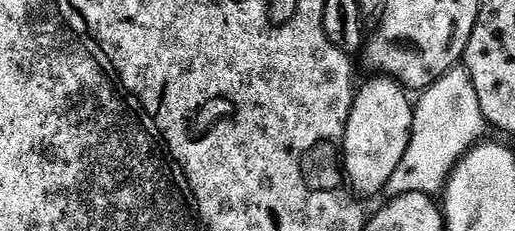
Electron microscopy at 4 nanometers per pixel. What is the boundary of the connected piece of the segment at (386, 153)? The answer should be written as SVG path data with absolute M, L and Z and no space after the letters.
M385 75L375 78L375 81L368 82L363 89L361 86L355 92L354 106L350 116L344 121L346 134L340 138L348 184L355 194L363 198L374 197L385 190L392 179L392 171L400 167L400 159L404 159L404 151L408 151L414 122L411 94L397 81Z

